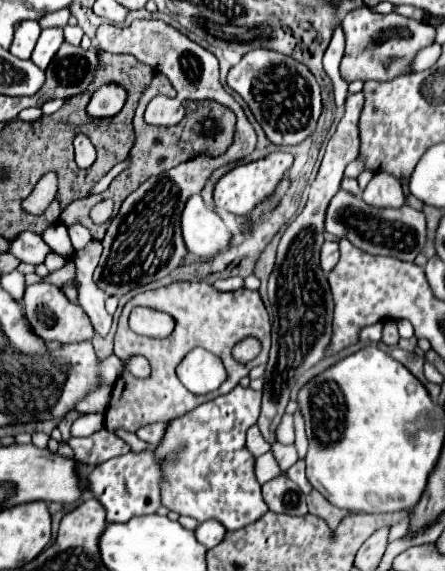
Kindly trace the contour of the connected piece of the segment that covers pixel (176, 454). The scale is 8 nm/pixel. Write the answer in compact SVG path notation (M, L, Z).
M237 385L231 393L169 421L163 439L153 449L163 459L161 505L199 523L215 519L227 531L235 531L263 517L267 505L253 473L255 457L245 447L245 433L257 423L259 409L261 391Z

